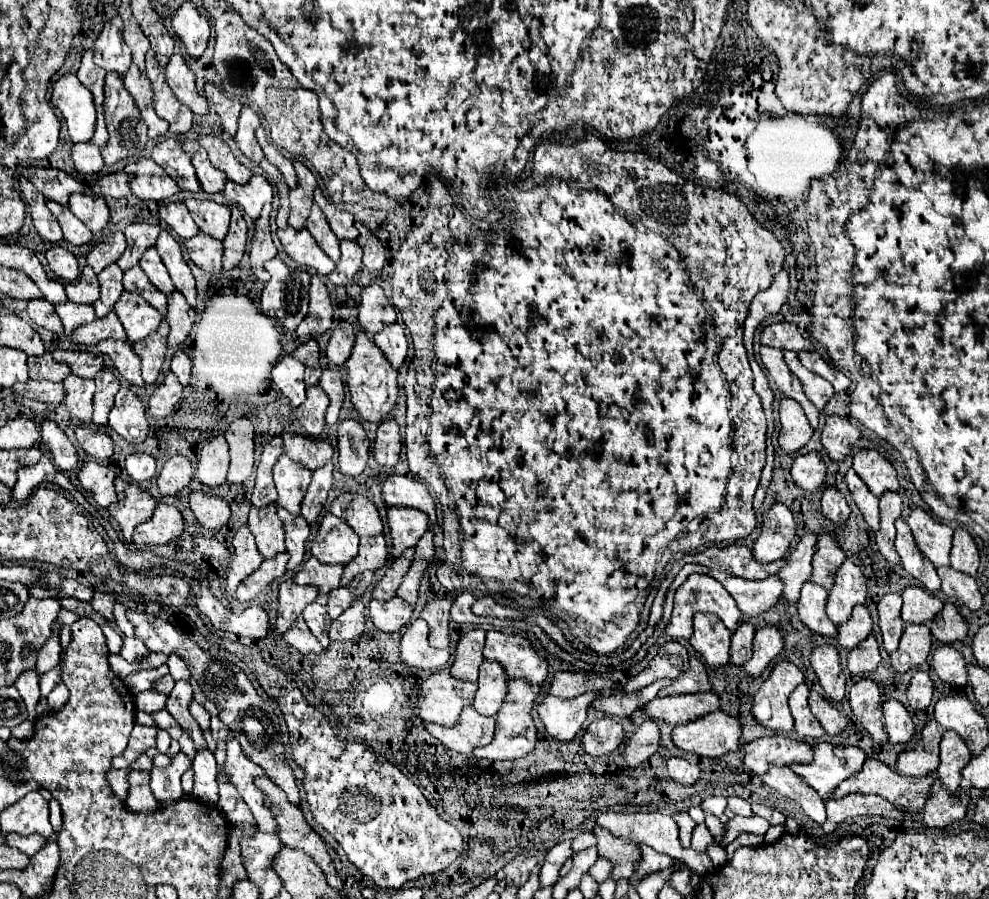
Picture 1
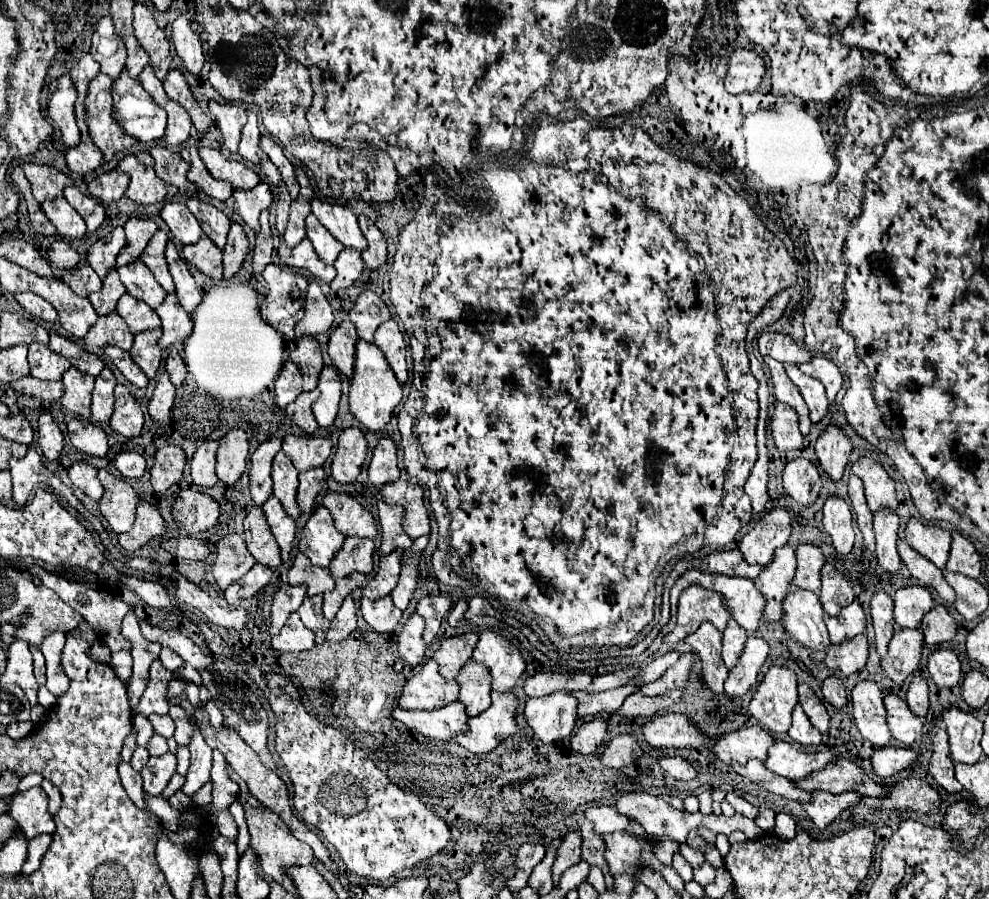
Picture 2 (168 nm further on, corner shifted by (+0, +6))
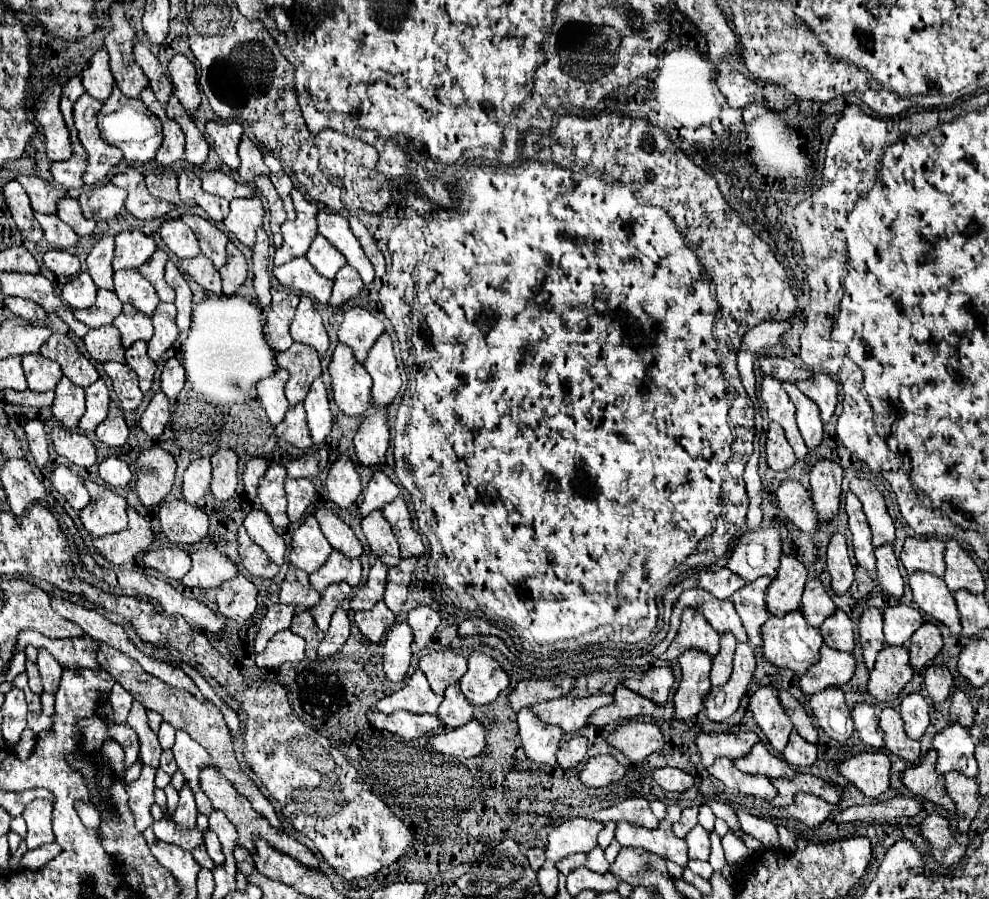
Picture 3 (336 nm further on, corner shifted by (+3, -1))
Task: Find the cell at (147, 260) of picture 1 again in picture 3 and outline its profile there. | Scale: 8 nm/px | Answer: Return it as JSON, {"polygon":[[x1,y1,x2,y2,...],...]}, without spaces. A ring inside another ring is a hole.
{"polygon":[[157,250,141,268,139,272,151,282,151,286,155,288,155,292,159,294,161,302,173,302,175,300,175,292,171,290,171,286,167,286,163,274,165,274,165,264,167,264,167,254,163,250]]}

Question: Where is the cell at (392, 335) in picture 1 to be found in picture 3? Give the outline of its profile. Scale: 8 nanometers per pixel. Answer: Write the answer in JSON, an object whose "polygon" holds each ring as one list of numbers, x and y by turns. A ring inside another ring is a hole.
{"polygon":[[387,332,379,336,363,366,373,378,373,390,371,390,373,406,379,408,389,406,401,390,401,378,397,370,397,360,393,356,393,342]]}

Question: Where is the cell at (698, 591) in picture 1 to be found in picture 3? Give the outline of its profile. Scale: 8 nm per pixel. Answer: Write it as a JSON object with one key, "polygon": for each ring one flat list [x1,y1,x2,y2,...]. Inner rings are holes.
{"polygon":[[683,610,679,632,665,652,665,658,669,662,677,660,683,652,691,648,707,652,711,658,719,652,719,634,711,630,711,624,699,614,699,610]]}

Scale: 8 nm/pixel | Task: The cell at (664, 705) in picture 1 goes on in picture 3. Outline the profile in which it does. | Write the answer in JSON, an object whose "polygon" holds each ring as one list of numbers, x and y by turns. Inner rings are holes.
{"polygon":[[617,686,613,692,613,702,609,706,603,706,595,710,589,716,589,722,595,726,607,726,607,724,619,724,621,720,631,720,635,716,647,716,657,706,653,702,647,702,643,696,627,690,625,686]]}

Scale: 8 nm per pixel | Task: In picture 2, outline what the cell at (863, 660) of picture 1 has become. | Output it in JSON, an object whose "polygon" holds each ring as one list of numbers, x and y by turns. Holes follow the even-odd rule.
{"polygon":[[856,635,840,645,830,645,826,649,826,665,838,669,844,675,852,675,866,665,868,659,868,639,866,635]]}

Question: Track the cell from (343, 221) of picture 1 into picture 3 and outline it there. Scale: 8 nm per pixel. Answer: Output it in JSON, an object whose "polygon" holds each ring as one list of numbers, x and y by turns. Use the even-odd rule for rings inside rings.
{"polygon":[[323,210,317,214,317,220,319,220,319,234,325,236,347,258,347,264,355,268,361,274,365,286,369,286,375,278,373,266,371,262,367,262,367,256,363,254,359,240,351,234,349,222,335,212,323,212]]}

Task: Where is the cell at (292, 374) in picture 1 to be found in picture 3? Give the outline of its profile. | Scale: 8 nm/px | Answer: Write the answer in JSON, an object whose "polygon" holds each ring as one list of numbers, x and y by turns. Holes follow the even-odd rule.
{"polygon":[[281,368,273,376,257,384,257,392,259,392,259,398,263,402,263,408,271,426,277,426,279,422,283,422,285,412,289,410,289,402,283,394,285,384,287,384,287,370,281,370]]}

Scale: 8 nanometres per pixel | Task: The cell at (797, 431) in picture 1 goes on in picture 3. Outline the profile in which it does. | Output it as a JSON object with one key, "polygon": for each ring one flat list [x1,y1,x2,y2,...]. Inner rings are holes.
{"polygon":[[775,422,769,424,769,430,767,430,767,442,765,442,765,454,767,454,767,464,771,470,775,472,781,472,781,470,787,470,791,468,797,458,783,434,783,428]]}

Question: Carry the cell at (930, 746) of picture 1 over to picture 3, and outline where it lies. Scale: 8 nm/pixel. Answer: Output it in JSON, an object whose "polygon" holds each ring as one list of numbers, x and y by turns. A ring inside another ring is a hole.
{"polygon":[[863,752,847,756,837,764,837,772,867,798,877,798,889,788,891,762,883,752]]}

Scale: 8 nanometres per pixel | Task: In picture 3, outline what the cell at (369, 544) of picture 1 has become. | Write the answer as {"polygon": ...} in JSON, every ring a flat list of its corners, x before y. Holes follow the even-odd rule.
{"polygon":[[333,550,327,562,319,570,309,574,309,582,317,592,323,592,335,582,347,582,349,586,357,586,361,582,361,562,357,558,343,558,343,554,335,554]]}

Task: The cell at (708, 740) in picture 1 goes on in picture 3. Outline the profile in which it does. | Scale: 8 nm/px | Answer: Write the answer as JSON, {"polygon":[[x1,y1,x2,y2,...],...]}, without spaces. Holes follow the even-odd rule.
{"polygon":[[625,722,607,736,607,744,623,752,631,762,641,762,645,756,659,752,665,744,665,738,655,724]]}

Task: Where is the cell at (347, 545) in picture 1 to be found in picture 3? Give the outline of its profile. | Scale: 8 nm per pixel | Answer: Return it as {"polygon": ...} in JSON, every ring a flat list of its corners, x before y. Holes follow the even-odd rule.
{"polygon":[[313,514,307,516,305,522,293,532,291,554,289,554,291,564,311,574,319,566,323,566,329,554,331,554,331,546,327,546,327,540,323,538,323,532,319,530,315,516]]}

